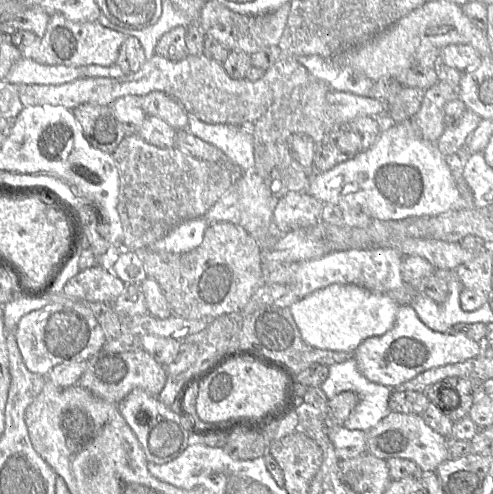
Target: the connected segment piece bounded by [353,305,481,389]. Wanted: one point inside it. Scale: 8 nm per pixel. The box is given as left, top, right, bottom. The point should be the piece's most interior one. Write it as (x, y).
(409, 348)

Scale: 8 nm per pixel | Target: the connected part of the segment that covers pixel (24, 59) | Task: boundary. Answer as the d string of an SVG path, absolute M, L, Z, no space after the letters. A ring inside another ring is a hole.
M22 56L10 69L6 80L15 85L57 85L80 77L81 67L48 65L39 63L28 56Z

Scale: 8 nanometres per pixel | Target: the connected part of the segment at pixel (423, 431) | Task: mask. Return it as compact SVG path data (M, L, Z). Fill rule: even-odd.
M391 411L366 432L366 451L385 461L391 458L409 459L421 472L435 472L442 462L448 460L448 440L432 430L421 415Z

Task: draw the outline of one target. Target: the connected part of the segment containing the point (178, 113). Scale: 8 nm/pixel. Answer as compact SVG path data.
M161 91L140 97L140 106L147 116L156 116L176 130L187 130L188 113L174 98Z

